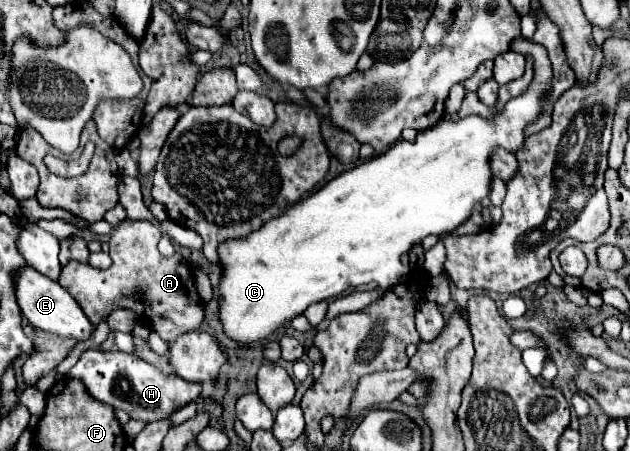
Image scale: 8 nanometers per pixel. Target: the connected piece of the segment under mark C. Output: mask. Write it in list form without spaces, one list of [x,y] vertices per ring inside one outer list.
[[[519,36],[513,40],[511,50],[533,54],[535,78],[525,94],[509,100],[505,108],[495,114],[493,122],[479,116],[469,116],[459,122],[441,120],[433,126],[433,130],[419,132],[417,142],[401,140],[393,146],[393,150],[339,174],[315,194],[289,204],[283,214],[271,218],[249,236],[219,244],[219,322],[227,338],[237,344],[265,342],[285,322],[301,316],[311,304],[337,298],[339,294],[361,284],[377,282],[381,290],[387,292],[395,284],[407,280],[409,270],[399,258],[411,248],[413,242],[421,242],[427,234],[439,236],[443,232],[451,232],[469,218],[473,206],[489,194],[489,184],[493,178],[489,168],[491,150],[495,146],[503,146],[509,152],[515,152],[523,146],[523,128],[533,116],[539,114],[539,100],[551,88],[551,66],[543,46]]]

